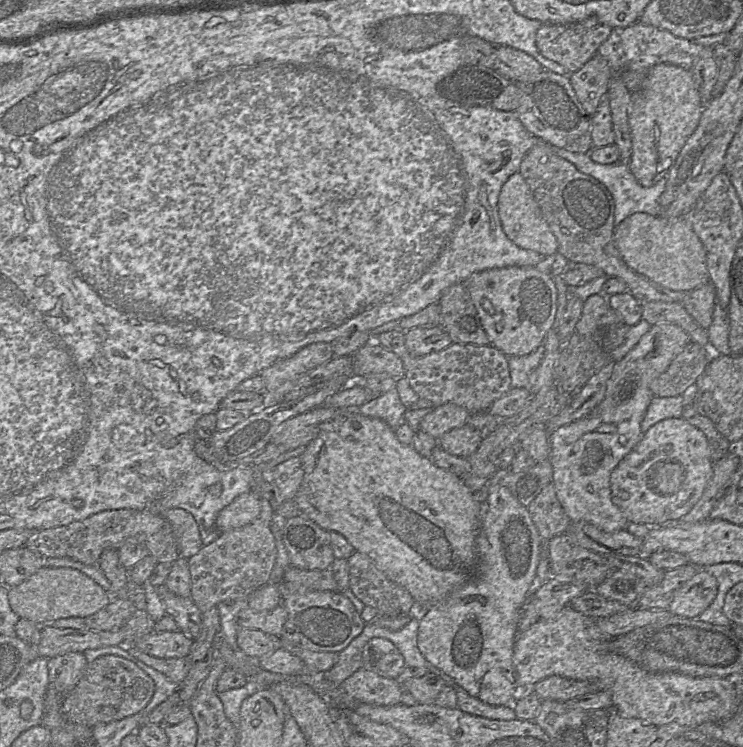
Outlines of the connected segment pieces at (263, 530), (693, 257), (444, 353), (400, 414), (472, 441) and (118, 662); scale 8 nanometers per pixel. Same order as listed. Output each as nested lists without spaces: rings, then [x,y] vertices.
[[[261,494],[260,515],[250,524],[221,533],[208,546],[188,559],[191,576],[191,599],[201,612],[217,607],[220,602],[248,598],[270,582],[276,562],[276,544],[271,530],[273,509]]]
[[[634,213],[615,227],[613,241],[631,269],[669,290],[689,292],[709,282],[704,246],[683,217]]]
[[[394,330],[379,334],[373,340],[399,356],[405,376],[413,390],[422,399],[437,407],[453,403],[470,414],[486,412],[492,403],[511,389],[508,356],[493,345],[455,344],[425,356],[414,356],[406,347],[406,331]]]
[[[396,388],[359,407],[361,414],[385,421],[394,431],[404,422],[406,410]]]
[[[466,424],[446,432],[438,442],[446,452],[468,458],[479,448],[483,439],[479,430]]]
[[[104,655],[88,663],[79,682],[64,697],[60,711],[68,720],[92,728],[99,723],[117,721],[140,713],[150,702],[154,690],[154,681],[135,663],[120,656]]]

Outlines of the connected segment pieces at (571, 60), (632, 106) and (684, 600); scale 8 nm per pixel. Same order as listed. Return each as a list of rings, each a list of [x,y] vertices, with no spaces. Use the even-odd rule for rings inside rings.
[[[595,16],[574,23],[544,23],[536,33],[536,45],[545,58],[562,65],[572,74],[597,53],[597,49],[608,38],[611,31],[611,27],[600,23]]]
[[[668,63],[657,64],[649,70],[641,88],[630,93],[628,106],[631,139],[631,156],[628,165],[640,185],[651,187],[668,174],[686,140],[696,129],[704,108],[690,70]]]
[[[697,570],[688,582],[674,592],[668,611],[675,616],[697,618],[713,602],[717,591],[716,578]]]

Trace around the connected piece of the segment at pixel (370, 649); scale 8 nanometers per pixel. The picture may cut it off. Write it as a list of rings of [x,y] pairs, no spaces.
[[[372,638],[362,652],[362,668],[384,678],[396,679],[406,667],[398,648],[388,639]]]

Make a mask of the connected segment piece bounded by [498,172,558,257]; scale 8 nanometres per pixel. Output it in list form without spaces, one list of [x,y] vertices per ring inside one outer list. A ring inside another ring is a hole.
[[[520,172],[511,175],[503,185],[498,200],[498,215],[506,236],[520,248],[535,251],[544,257],[557,253],[556,237],[542,216],[539,205]]]

